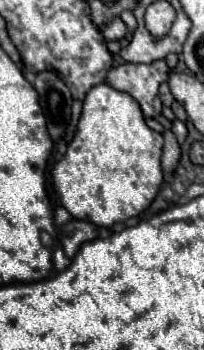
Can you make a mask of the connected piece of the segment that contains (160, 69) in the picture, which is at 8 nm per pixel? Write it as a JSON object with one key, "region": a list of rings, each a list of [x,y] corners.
{"region":[[[157,60],[151,64],[121,64],[115,66],[107,74],[107,84],[115,90],[131,94],[145,118],[157,118],[161,114],[161,100],[159,100],[159,84],[167,80],[169,66],[165,60]]]}

